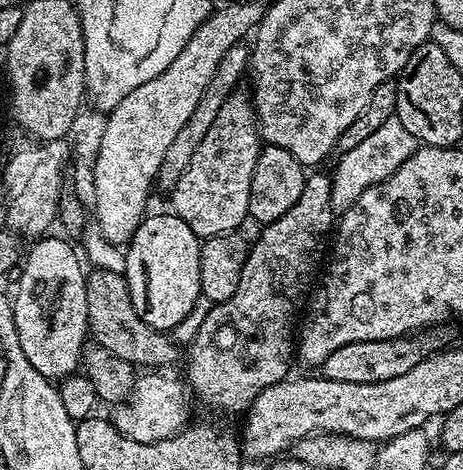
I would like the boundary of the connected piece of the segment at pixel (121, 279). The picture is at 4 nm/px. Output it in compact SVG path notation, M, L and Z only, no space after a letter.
M92 268L87 273L85 303L87 304L87 328L89 330L90 340L96 345L105 347L105 351L109 351L109 355L113 355L122 361L128 361L133 367L147 365L143 367L151 371L166 370L166 365L173 364L178 357L180 360L180 346L176 345L174 340L164 330L149 327L149 323L145 323L141 319L141 315L137 315L137 311L133 307L133 299L129 295L127 278L122 272Z

